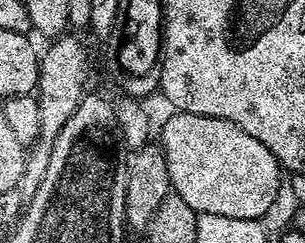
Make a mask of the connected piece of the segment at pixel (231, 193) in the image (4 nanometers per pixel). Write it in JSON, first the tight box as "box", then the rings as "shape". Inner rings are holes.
{"box":[159,111,283,221],"shape":[[[180,111],[172,114],[165,121],[161,129],[159,144],[163,155],[167,159],[167,175],[172,192],[185,199],[187,207],[191,207],[197,214],[227,215],[227,219],[251,219],[256,221],[264,218],[264,213],[277,201],[277,192],[283,189],[283,170],[277,156],[255,135],[247,135],[243,127],[231,123],[227,119],[195,115]]]}

